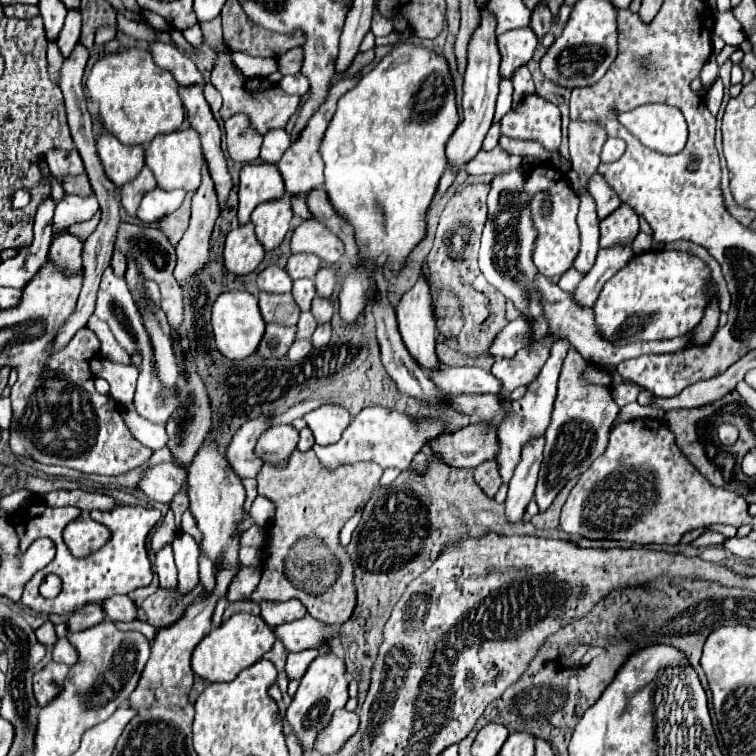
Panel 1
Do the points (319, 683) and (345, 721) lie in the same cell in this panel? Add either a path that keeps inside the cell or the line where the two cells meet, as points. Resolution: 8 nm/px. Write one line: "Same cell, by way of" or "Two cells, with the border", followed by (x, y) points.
Two cells, with the border (312, 748), (316, 741), (316, 736), (320, 733), (320, 730), (323, 730), (328, 725), (332, 714), (336, 710), (345, 708)

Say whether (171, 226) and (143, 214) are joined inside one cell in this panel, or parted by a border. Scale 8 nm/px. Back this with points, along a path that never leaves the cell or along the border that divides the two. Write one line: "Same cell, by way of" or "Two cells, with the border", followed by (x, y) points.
Two cells, with the border (158, 224), (162, 218), (172, 214), (182, 205), (187, 193)

